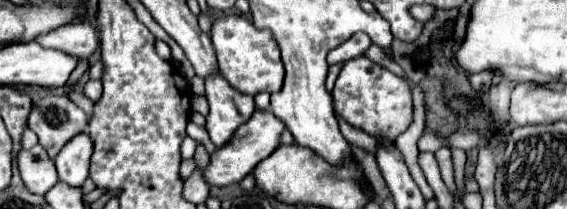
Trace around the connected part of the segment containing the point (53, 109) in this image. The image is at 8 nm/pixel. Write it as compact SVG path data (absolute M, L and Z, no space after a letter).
M45 96L33 106L29 116L29 128L39 136L39 144L55 158L57 152L77 134L85 132L89 116L65 96Z

